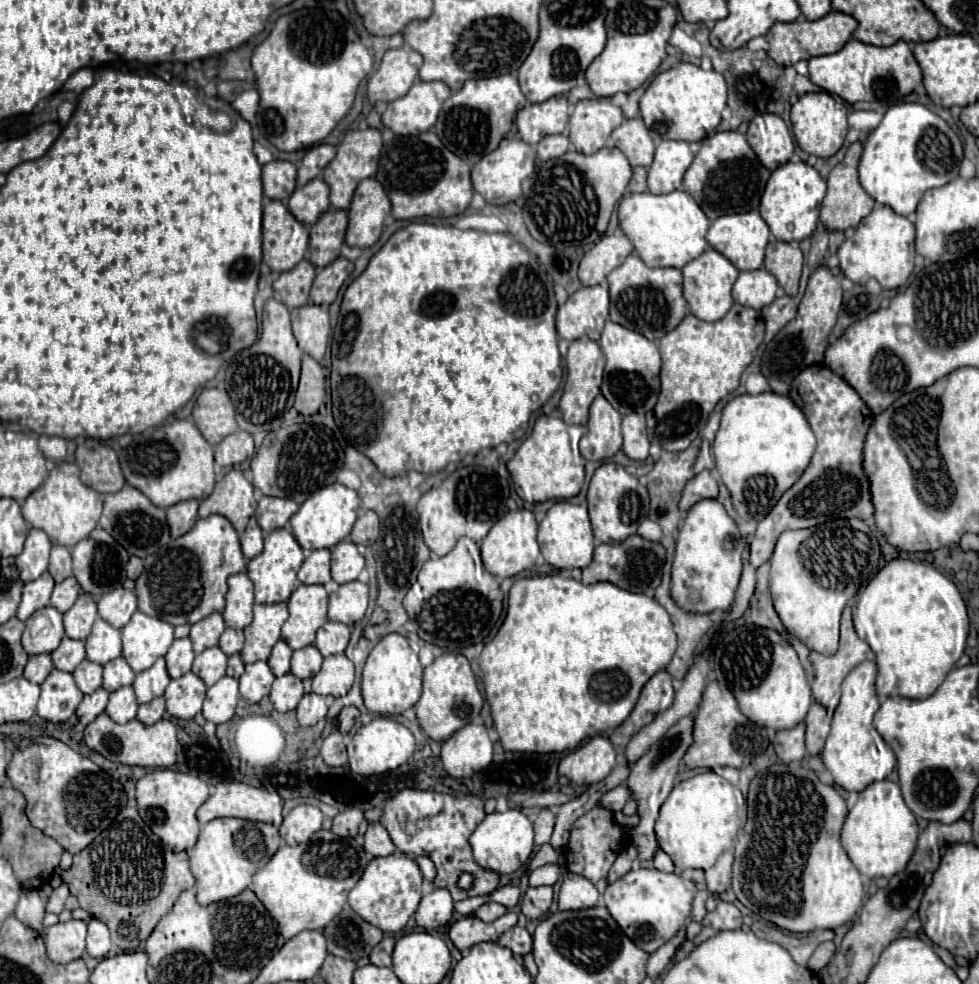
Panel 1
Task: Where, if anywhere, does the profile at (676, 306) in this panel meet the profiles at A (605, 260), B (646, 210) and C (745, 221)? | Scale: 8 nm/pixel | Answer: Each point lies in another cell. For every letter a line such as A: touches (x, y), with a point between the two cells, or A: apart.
A: touches (618, 265)
B: touches (654, 267)
C: apart

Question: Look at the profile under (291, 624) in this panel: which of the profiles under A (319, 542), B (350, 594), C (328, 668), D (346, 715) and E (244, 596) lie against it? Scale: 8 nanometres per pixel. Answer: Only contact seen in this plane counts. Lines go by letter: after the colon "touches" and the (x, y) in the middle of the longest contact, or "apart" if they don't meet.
A: apart
B: touches (327, 607)
C: apart
D: apart
E: apart

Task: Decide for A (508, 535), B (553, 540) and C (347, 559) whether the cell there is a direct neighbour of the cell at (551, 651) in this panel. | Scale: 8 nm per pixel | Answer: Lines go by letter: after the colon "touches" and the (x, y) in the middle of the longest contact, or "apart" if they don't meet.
A: touches (532, 565)
B: touches (556, 566)
C: apart

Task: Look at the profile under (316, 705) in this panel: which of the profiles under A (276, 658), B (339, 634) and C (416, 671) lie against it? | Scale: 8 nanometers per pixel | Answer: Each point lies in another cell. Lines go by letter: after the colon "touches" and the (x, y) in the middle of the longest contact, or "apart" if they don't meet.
A: apart
B: apart
C: apart

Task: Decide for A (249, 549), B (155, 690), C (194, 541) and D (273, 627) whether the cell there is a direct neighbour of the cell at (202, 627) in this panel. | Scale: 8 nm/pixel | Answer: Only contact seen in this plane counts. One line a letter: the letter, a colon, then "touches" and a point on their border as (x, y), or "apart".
A: apart
B: apart
C: touches (206, 616)
D: apart

